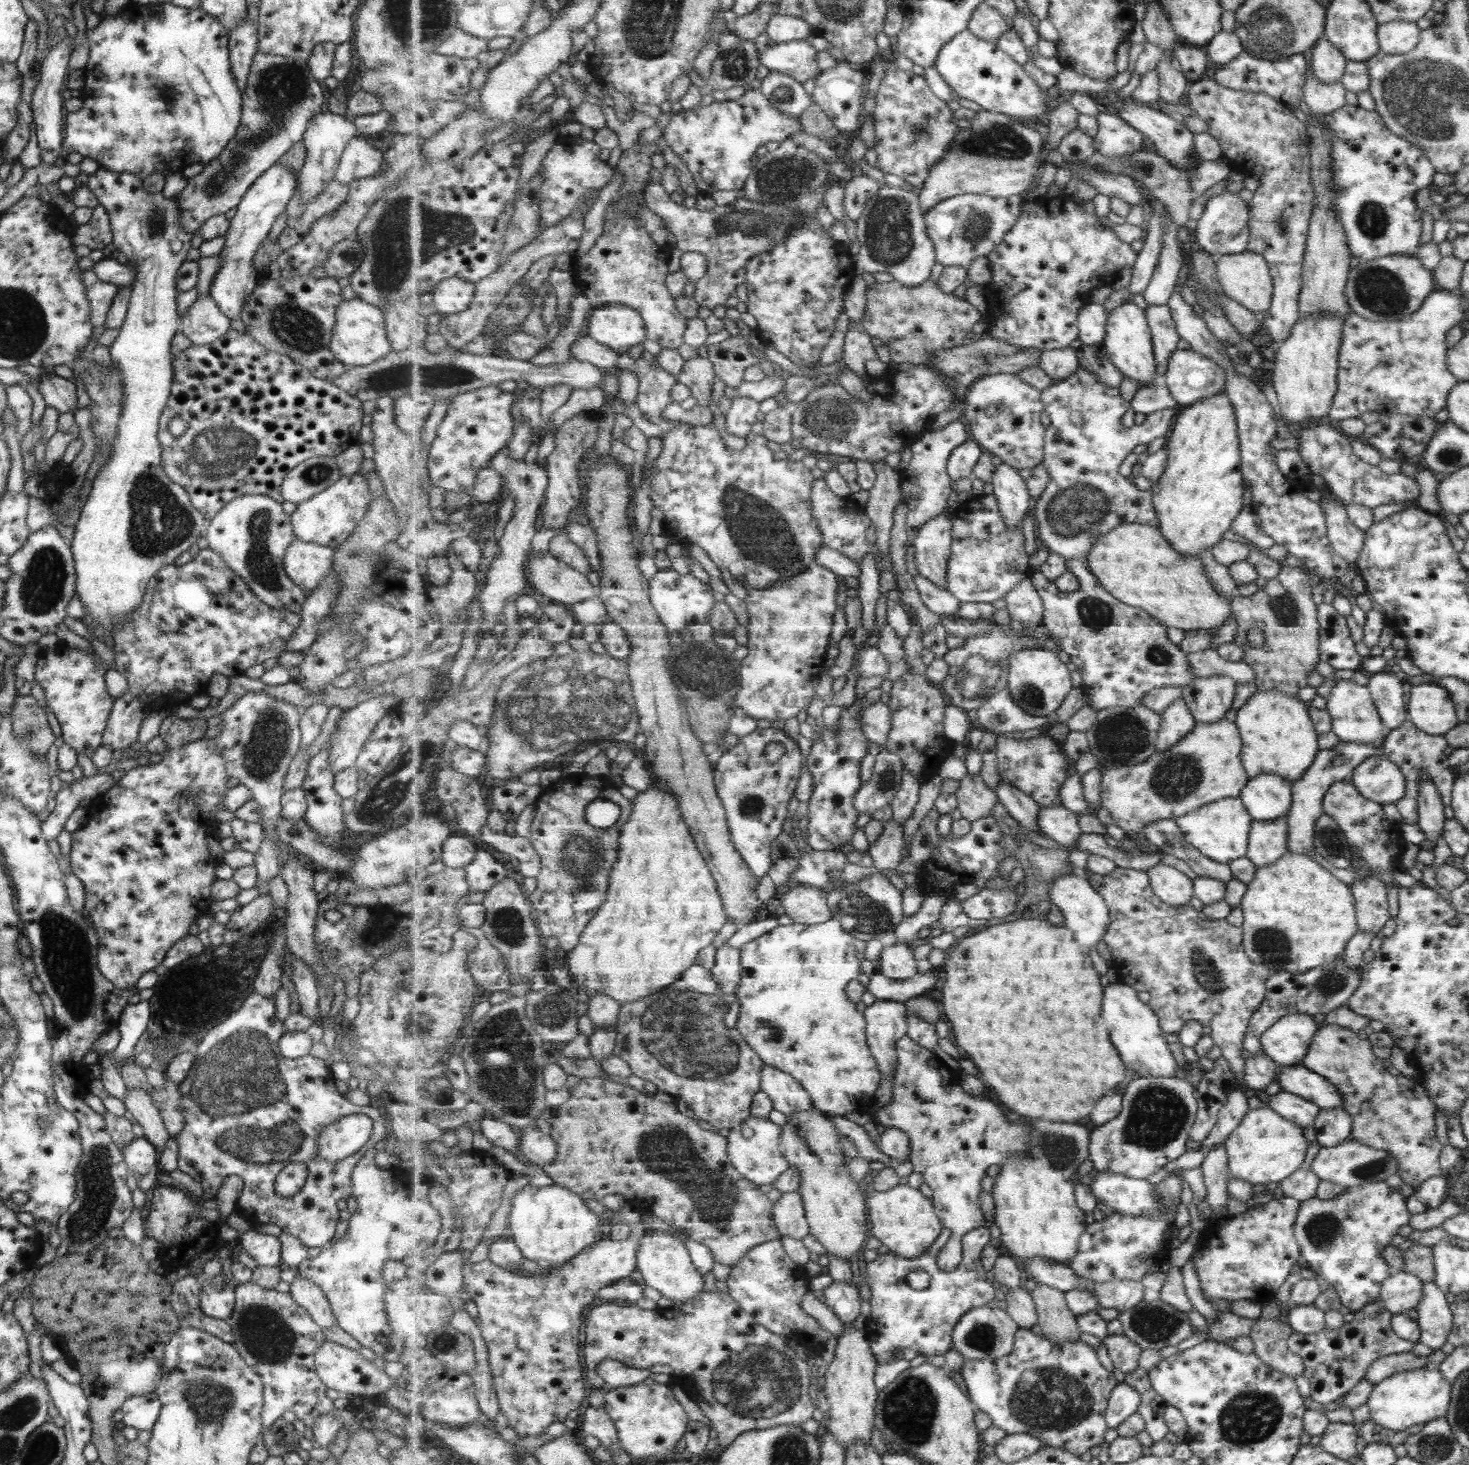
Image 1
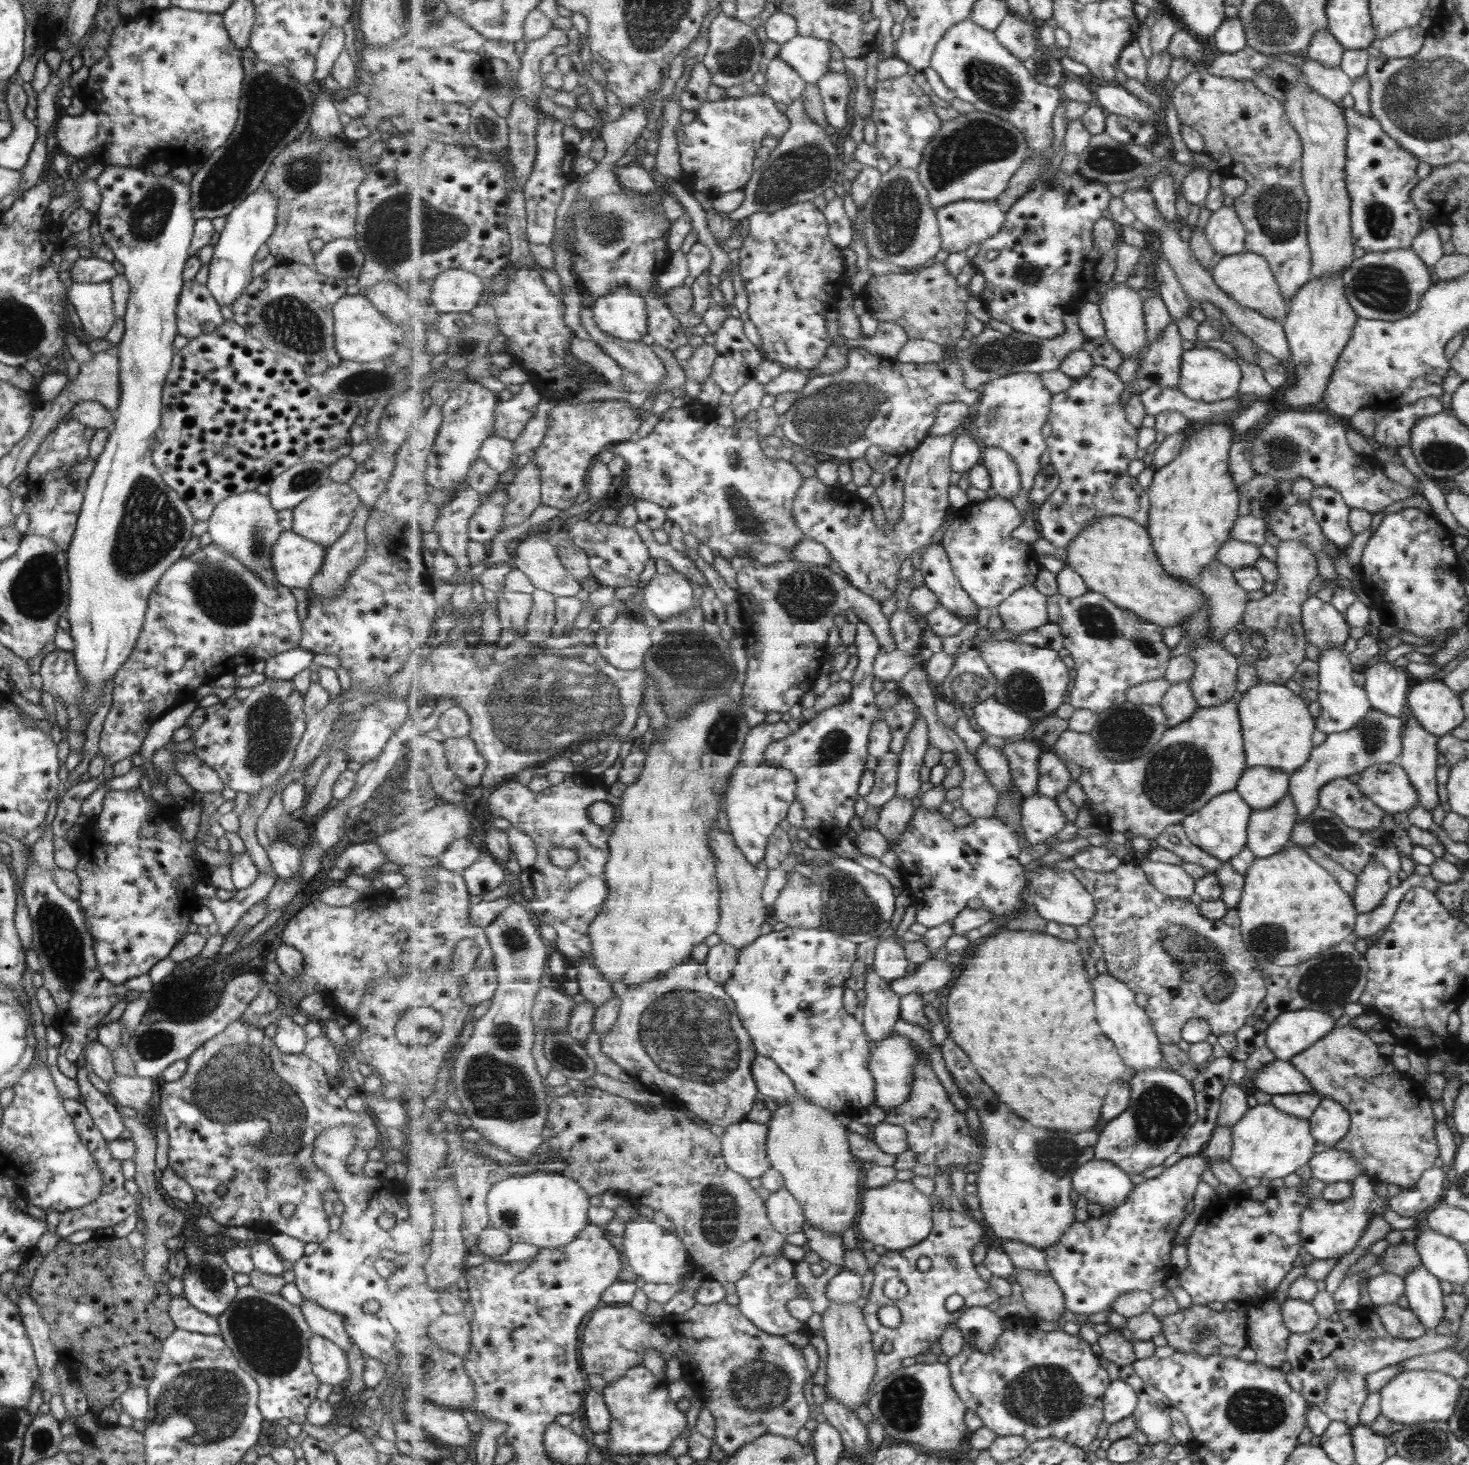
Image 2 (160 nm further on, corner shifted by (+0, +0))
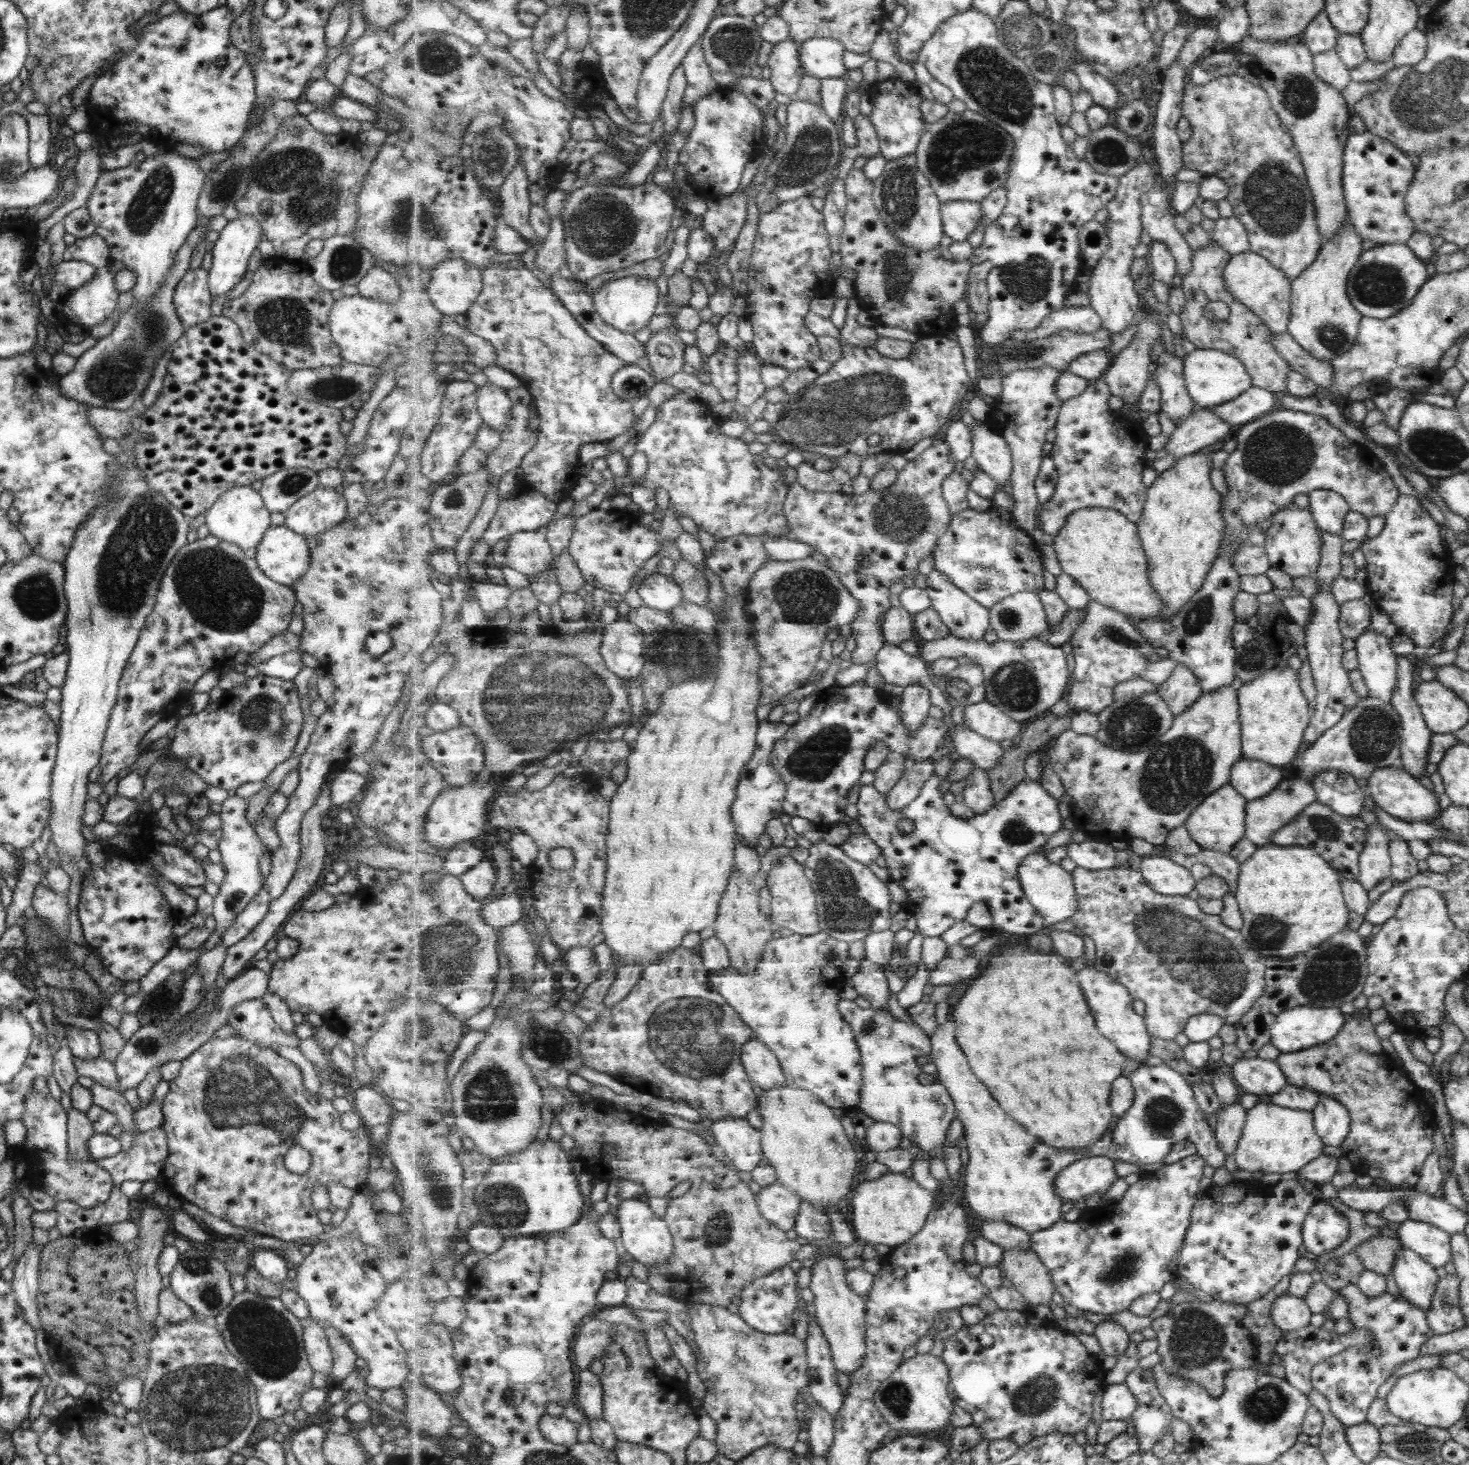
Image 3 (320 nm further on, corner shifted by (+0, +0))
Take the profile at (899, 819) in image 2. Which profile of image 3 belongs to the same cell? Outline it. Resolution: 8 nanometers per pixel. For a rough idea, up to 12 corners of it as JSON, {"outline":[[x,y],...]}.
{"outline":[[934,761],[909,762],[886,796],[894,811],[906,809],[935,775]]}

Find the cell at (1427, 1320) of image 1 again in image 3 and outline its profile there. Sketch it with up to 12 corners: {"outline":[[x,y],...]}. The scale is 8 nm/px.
{"outline":[[1403,1247],[1391,1266],[1401,1297],[1424,1312],[1435,1269]]}

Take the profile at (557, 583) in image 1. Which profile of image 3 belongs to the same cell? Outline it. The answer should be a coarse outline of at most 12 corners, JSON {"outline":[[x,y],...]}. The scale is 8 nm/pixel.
{"outline":[[542,530],[511,535],[505,564],[528,577],[555,560]]}

